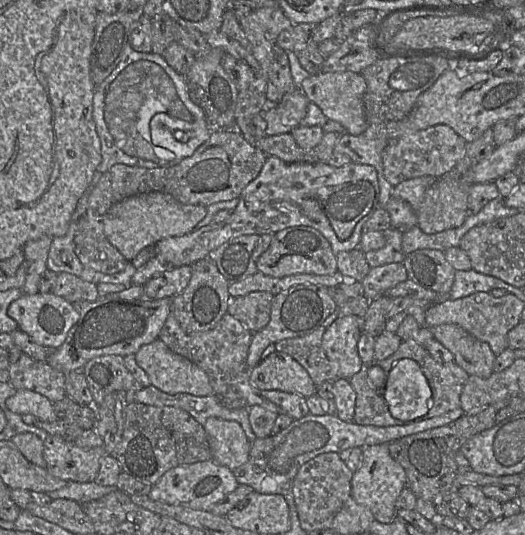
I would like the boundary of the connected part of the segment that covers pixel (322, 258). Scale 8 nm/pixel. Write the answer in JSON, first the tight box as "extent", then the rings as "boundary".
{"extent":[256,226,338,278],"boundary":[[[292,226],[276,232],[267,250],[256,261],[259,272],[281,278],[292,274],[331,275],[338,271],[329,241],[315,228]]]}

